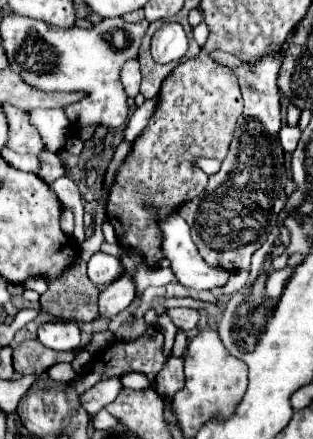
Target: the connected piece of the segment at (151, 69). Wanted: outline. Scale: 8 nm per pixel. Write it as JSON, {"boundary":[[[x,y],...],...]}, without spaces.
{"boundary":[[[150,24],[150,28],[146,30],[144,38],[142,38],[142,46],[140,46],[140,70],[142,75],[142,81],[140,86],[140,94],[150,100],[150,98],[156,98],[158,90],[160,90],[160,84],[162,80],[172,72],[172,68],[176,64],[156,64],[152,58],[150,58],[150,38],[152,34],[158,30],[158,24]]]}

